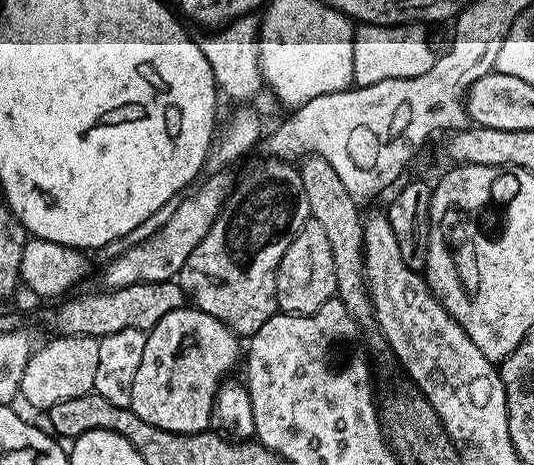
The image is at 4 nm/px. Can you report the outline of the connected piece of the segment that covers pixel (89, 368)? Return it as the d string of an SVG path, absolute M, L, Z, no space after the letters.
M61 335L52 337L45 347L37 346L26 365L26 373L22 373L19 398L25 399L32 407L47 409L58 405L58 401L70 401L70 397L82 397L89 394L94 388L94 373L98 369L99 344L98 339L91 339L85 335Z

